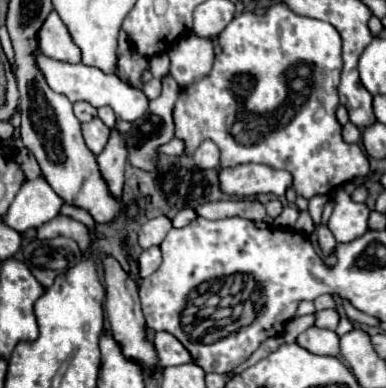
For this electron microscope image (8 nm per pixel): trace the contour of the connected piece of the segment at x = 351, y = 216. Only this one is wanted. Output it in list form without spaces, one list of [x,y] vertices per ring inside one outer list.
[[[366,176],[356,177],[352,183],[340,185],[334,191],[336,205],[328,219],[328,229],[332,231],[332,235],[336,237],[338,243],[354,241],[368,231],[370,209],[364,203],[352,201],[352,191],[364,183],[366,183]]]

